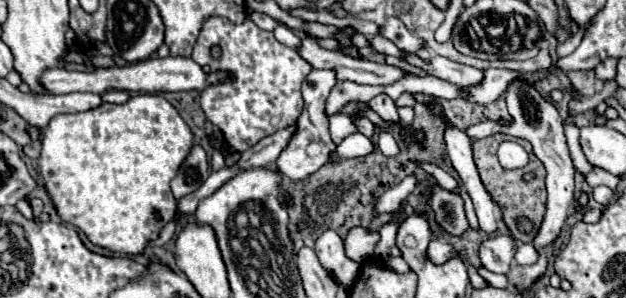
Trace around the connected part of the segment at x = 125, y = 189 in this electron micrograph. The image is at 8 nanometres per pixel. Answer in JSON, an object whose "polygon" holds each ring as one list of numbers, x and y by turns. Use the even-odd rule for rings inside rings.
{"polygon":[[136,95,124,105,102,103,102,107,92,109,92,111,74,113,74,115,56,115,48,123,48,127,42,131,42,151,40,151,38,167,40,167,40,175,42,175,44,183,46,183,46,191,48,191,50,199,52,199,52,205,54,205,54,209,60,215,62,221,78,227,94,245,98,245,102,249,108,249,108,251,118,253,118,255,140,255,140,253,144,253,144,249,148,247,148,243,152,239,158,239,164,225,168,221,172,221,172,217,176,215,176,199,174,199,174,195,170,191,170,181,174,179,178,167,186,159,190,147,192,147,190,127,184,123,184,119,178,115,178,111,164,97,160,97,160,95]]}

